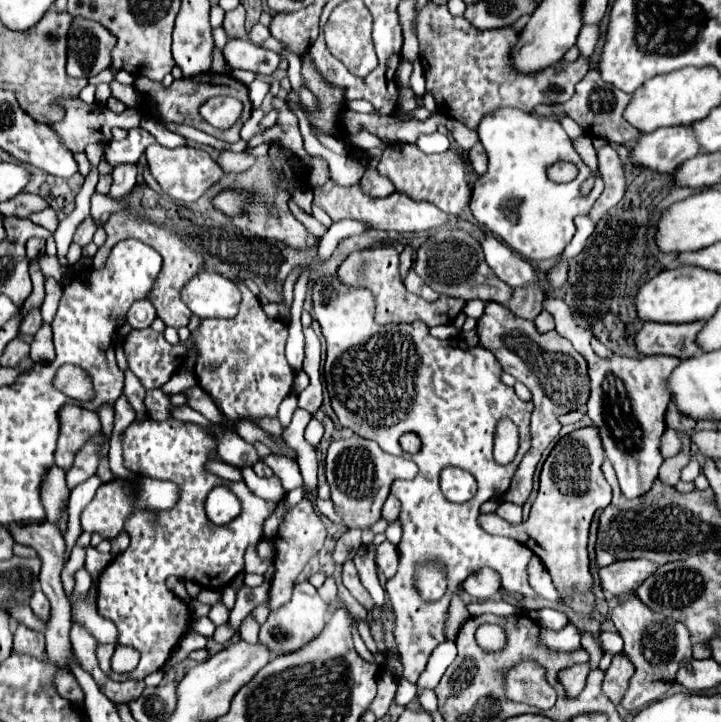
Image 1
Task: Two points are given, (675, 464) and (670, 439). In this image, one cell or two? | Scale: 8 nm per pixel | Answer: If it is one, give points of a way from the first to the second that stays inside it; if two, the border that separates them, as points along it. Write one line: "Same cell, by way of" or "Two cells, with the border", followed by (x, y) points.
Two cells, with the border (664, 459), (670, 458), (671, 456), (676, 456), (680, 452), (681, 441), (678, 431)

